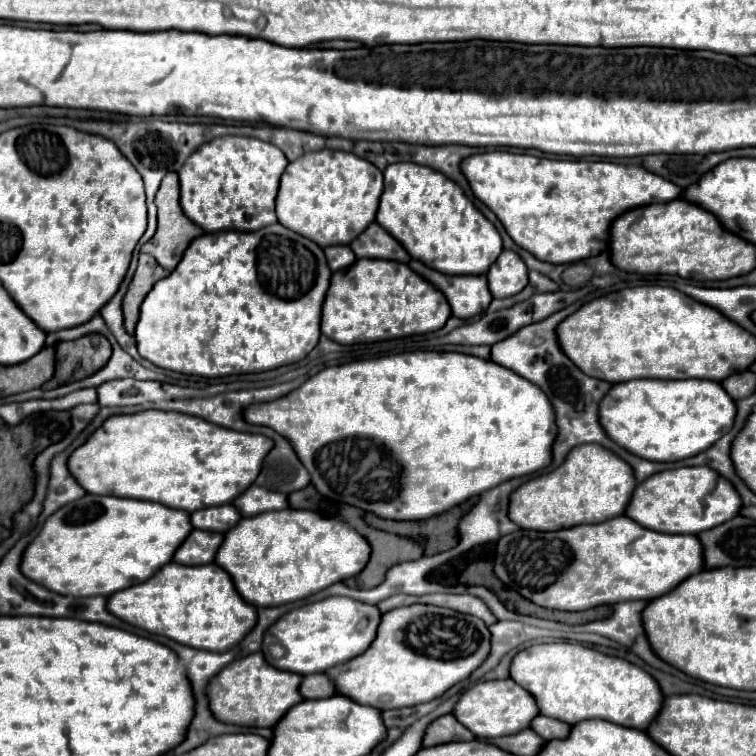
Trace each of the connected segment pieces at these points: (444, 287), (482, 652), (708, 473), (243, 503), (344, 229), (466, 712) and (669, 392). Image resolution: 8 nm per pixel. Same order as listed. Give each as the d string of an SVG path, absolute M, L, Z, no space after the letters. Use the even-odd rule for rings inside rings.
M410 260L408 266L432 284L436 284L436 288L444 292L444 296L448 296L452 314L456 318L472 318L476 314L482 314L492 302L485 274L449 276L428 268L420 260Z
M412 604L382 614L376 638L368 646L368 650L344 664L326 668L324 674L328 674L328 678L334 682L336 694L346 696L362 706L372 706L378 710L404 708L430 702L436 696L442 696L450 686L468 678L484 662L488 652L490 652L490 632L482 620L454 612L450 608Z
M682 466L682 468L676 468L676 470L656 472L648 480L638 482L624 514L628 518L632 518L634 522L640 522L648 530L658 530L658 532L668 534L697 535L702 530L714 528L716 524L722 524L724 520L730 520L732 516L738 516L740 508L742 508L742 500L740 500L738 492L718 472L714 472L708 466Z
M252 484L232 504L240 512L240 516L256 516L256 514L268 512L268 510L284 510L284 508L288 508L288 496Z
M342 150L306 152L290 162L280 178L276 196L278 222L308 236L308 240L320 244L320 248L350 244L376 218L382 190L382 172L368 160Z
M510 678L490 680L490 682L476 682L474 686L470 686L454 704L452 716L476 736L498 738L498 736L516 734L524 728L530 728L532 718L538 716L538 706L532 700L532 696Z
M628 380L614 384L600 400L600 424L608 438L628 452L652 462L676 462L710 448L734 426L736 404L718 382L712 380Z

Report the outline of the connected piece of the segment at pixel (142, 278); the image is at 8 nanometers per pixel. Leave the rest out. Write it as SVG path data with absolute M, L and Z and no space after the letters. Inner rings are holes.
M140 254L140 262L138 268L134 272L134 278L128 286L128 292L124 296L122 302L122 310L124 310L124 328L128 334L134 334L138 316L140 316L140 304L146 298L146 294L152 290L152 286L166 278L168 270L160 268L160 264L156 264L156 260L148 254Z

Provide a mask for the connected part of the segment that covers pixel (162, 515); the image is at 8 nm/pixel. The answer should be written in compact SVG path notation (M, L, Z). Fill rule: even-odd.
M86 494L46 518L40 534L24 550L20 570L28 580L62 596L110 596L102 594L102 590L118 592L132 584L140 584L172 560L176 548L192 530L188 516L190 514L184 510L174 510L158 502Z

